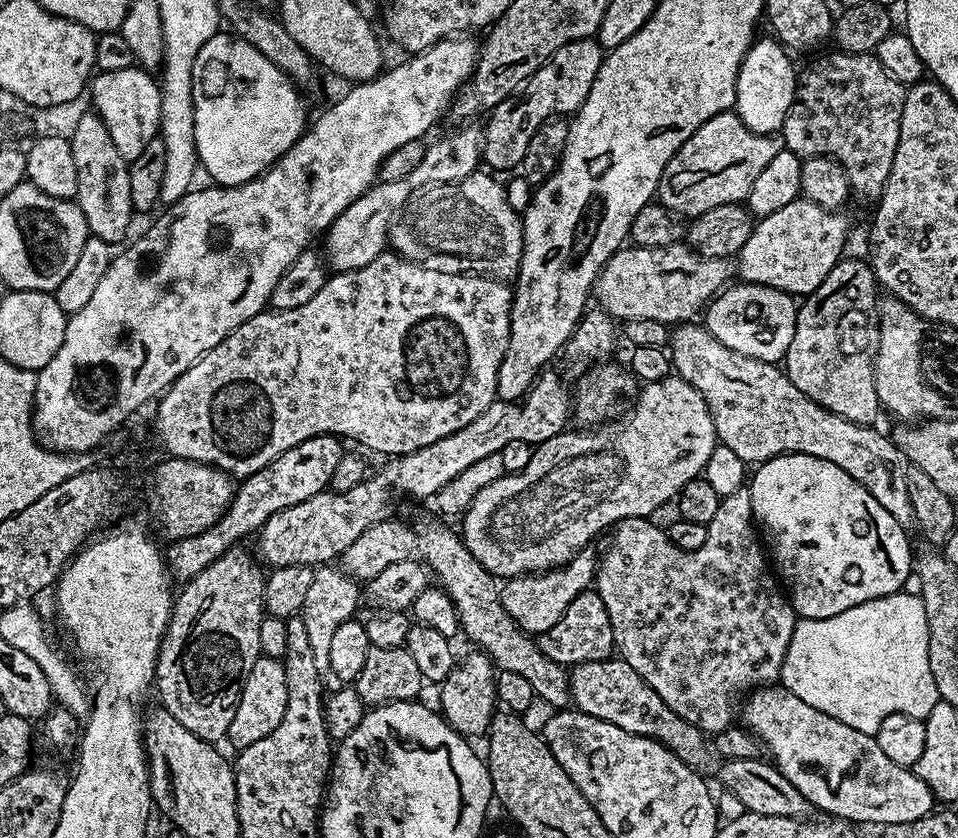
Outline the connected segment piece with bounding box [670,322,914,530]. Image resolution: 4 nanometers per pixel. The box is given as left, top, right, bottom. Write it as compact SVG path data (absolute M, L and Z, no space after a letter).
M681 322L670 332L670 355L675 375L681 380L690 382L698 394L706 402L710 410L710 418L714 418L716 439L721 444L730 446L738 458L742 458L745 465L759 466L776 456L789 456L790 454L806 454L814 458L822 458L826 462L834 462L838 470L846 470L854 482L858 482L874 499L890 510L894 522L898 522L905 530L913 527L912 507L910 506L910 490L906 490L909 463L905 460L900 448L893 442L891 435L879 432L879 427L867 424L855 424L840 416L837 412L826 410L818 406L790 378L785 374L783 367L776 364L767 364L758 358L750 358L746 354L738 354L738 350L730 350L722 346L714 334L710 334L703 323Z

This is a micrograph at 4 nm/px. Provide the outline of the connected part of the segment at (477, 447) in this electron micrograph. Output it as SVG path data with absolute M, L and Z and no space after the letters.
M537 379L533 383L522 403L493 399L492 405L482 410L482 414L478 414L478 418L474 418L470 426L462 426L462 430L446 434L446 438L438 438L438 442L422 446L422 450L414 450L405 456L391 457L381 472L373 471L358 486L354 486L354 490L325 490L306 498L306 502L298 502L298 506L290 506L274 514L258 533L261 556L259 559L265 565L268 563L269 569L295 564L331 565L343 556L350 542L354 542L354 538L358 538L362 530L389 519L395 513L392 511L395 510L396 503L403 496L413 496L416 500L424 500L427 496L435 498L468 466L473 466L474 462L479 462L487 455L499 453L502 446L507 446L515 440L535 446L554 438L569 427L570 417L574 412L574 396L569 385L567 388L562 381L544 379Z

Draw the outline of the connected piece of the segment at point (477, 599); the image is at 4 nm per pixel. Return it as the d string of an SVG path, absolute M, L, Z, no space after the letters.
M424 524L415 535L419 555L438 581L439 587L454 602L463 635L468 635L476 643L473 645L485 652L499 671L527 678L541 701L553 704L551 707L556 710L567 709L570 704L569 669L548 660L546 654L542 654L539 643L529 633L523 632L514 618L510 618L510 614L506 614L500 601L497 577L491 576L472 557L463 539L457 533L455 536L446 525Z

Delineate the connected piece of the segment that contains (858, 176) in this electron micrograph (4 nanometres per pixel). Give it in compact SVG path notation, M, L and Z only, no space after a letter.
M832 50L829 56L814 61L805 72L803 69L799 73L794 90L794 102L786 114L786 122L782 129L785 149L801 158L834 158L842 166L842 170L846 170L846 178L855 195L860 195L864 200L872 200L871 202L879 201L890 178L894 150L898 150L905 91L905 85L890 78L890 74L882 70L882 62L878 62L875 55Z

